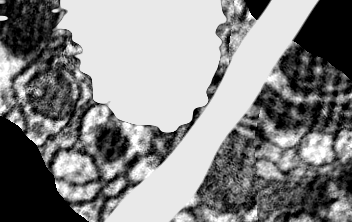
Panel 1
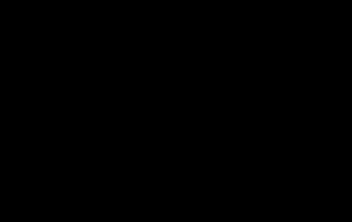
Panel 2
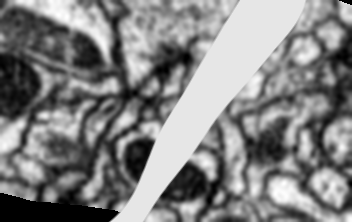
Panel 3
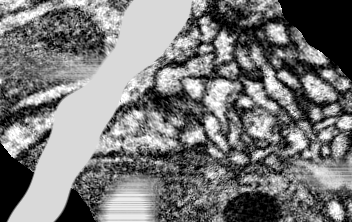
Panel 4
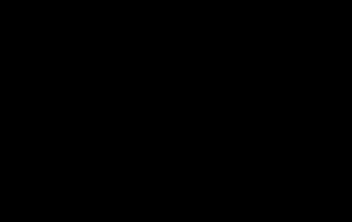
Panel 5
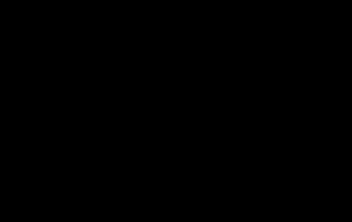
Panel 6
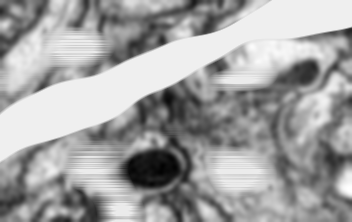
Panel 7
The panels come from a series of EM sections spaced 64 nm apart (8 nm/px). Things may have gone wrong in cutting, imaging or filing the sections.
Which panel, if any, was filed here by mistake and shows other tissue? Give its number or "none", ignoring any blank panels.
4

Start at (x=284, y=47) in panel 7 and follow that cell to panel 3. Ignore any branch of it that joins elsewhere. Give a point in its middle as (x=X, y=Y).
(x=69, y=32)

